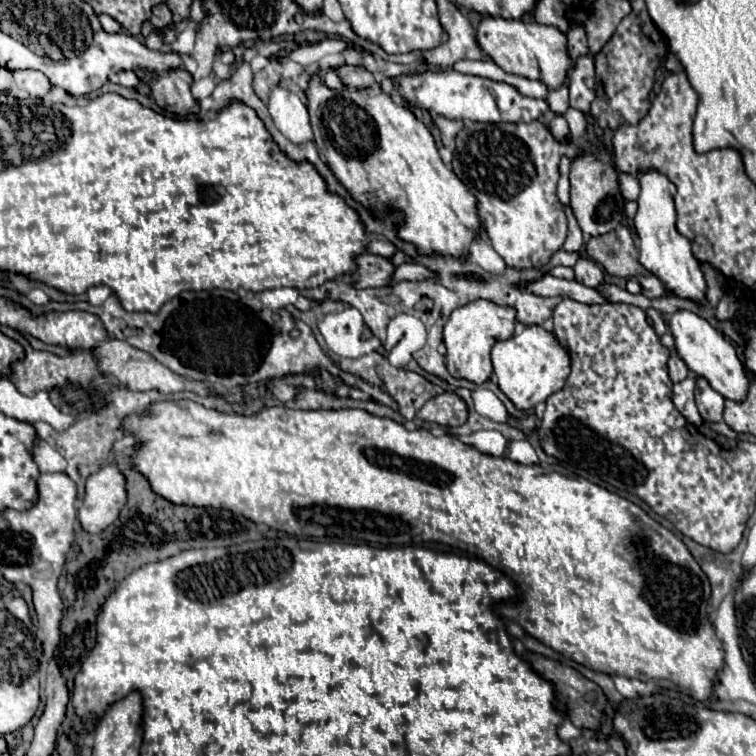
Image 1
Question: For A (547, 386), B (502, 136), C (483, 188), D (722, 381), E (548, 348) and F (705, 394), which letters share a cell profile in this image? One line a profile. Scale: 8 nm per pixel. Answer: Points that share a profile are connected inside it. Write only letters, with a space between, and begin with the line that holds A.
A E
B C
D
F

